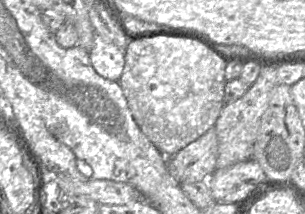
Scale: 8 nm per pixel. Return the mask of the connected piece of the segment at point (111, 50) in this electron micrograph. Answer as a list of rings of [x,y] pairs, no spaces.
[[[94,32],[89,55],[93,68],[100,76],[111,81],[119,81],[125,65],[125,50]]]

